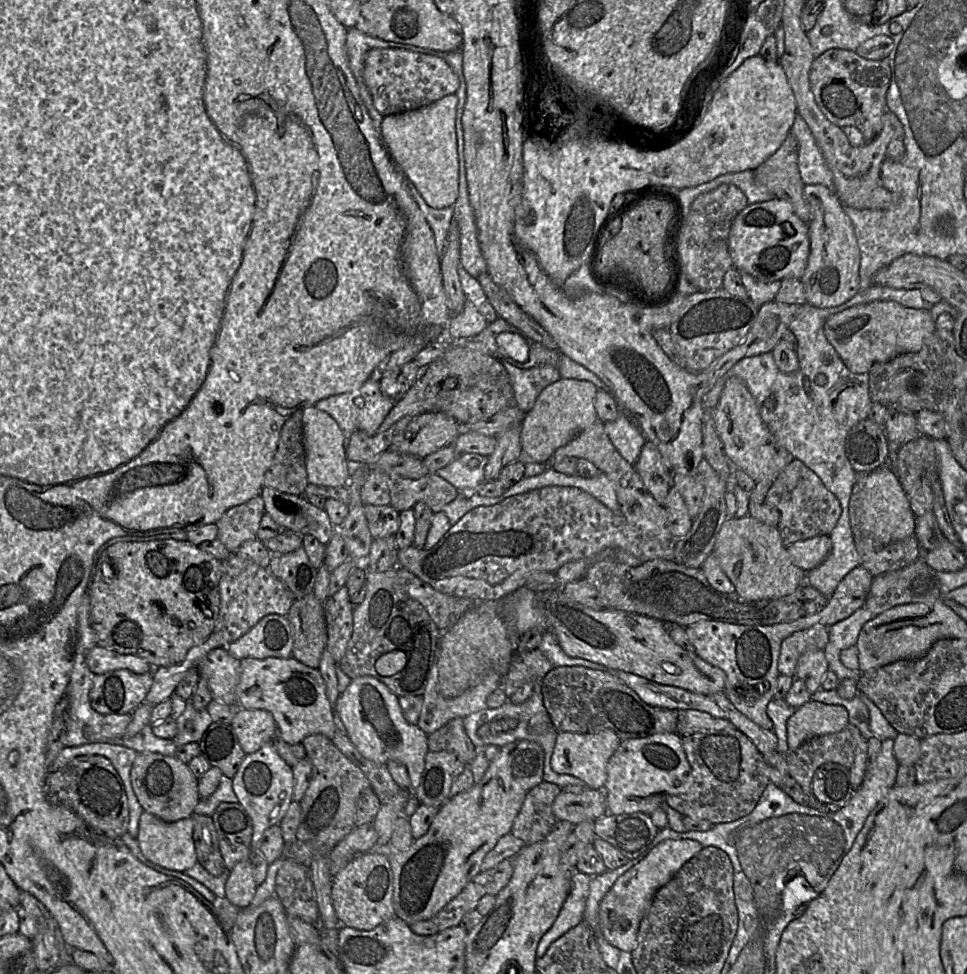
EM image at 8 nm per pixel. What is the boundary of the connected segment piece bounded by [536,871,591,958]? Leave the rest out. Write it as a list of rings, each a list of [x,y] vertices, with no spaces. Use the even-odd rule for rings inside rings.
[[[577,871],[572,874],[569,894],[563,903],[555,922],[542,936],[537,945],[537,958],[542,957],[555,940],[577,926],[583,920],[590,881],[590,875]]]

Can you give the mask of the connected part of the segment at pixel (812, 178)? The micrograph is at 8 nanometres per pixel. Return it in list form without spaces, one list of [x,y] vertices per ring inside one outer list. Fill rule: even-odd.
[[[796,115],[790,130],[798,143],[798,169],[804,184],[821,184],[834,190],[834,180],[817,142],[804,119]]]

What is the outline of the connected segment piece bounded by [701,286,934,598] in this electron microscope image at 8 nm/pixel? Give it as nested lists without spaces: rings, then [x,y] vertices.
[[[870,286],[860,290],[845,303],[831,308],[817,308],[809,303],[801,305],[789,330],[797,338],[795,346],[799,368],[793,373],[781,372],[775,364],[771,352],[746,357],[738,361],[725,376],[718,379],[713,388],[702,399],[703,414],[701,420],[702,445],[704,459],[717,474],[726,481],[728,492],[736,498],[736,512],[730,518],[742,518],[748,514],[749,494],[741,489],[735,479],[729,479],[729,465],[733,464],[726,455],[719,438],[713,409],[717,405],[727,379],[739,378],[756,400],[760,415],[775,440],[784,447],[794,459],[800,460],[810,468],[823,482],[824,486],[839,500],[842,514],[829,534],[832,547],[825,560],[805,572],[805,583],[829,598],[839,582],[852,569],[861,566],[861,558],[856,549],[849,522],[848,503],[856,481],[853,469],[845,453],[845,440],[849,431],[860,421],[868,418],[872,407],[869,395],[869,375],[855,374],[844,364],[835,348],[824,334],[827,319],[849,307],[873,301],[894,301],[913,309],[930,310],[934,304],[925,301],[920,289],[902,289],[889,286]]]

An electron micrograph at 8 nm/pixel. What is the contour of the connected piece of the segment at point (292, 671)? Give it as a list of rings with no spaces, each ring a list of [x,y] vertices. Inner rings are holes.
[[[292,657],[240,660],[240,678],[235,694],[240,708],[271,712],[278,735],[288,744],[300,744],[313,734],[323,734],[332,739],[340,733],[318,668],[308,667]]]

